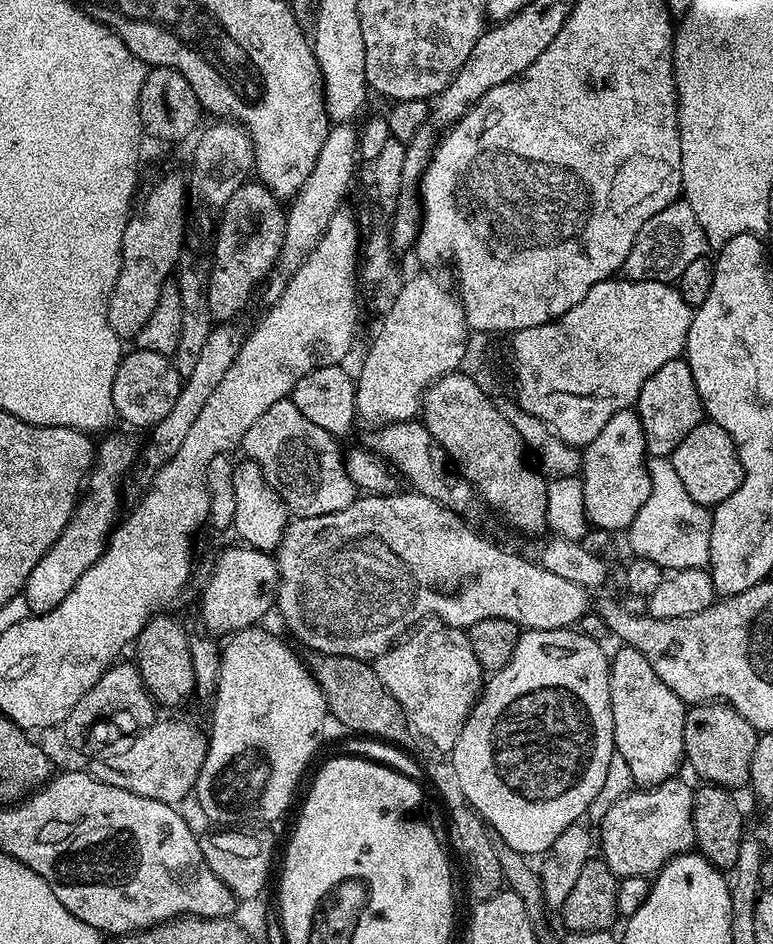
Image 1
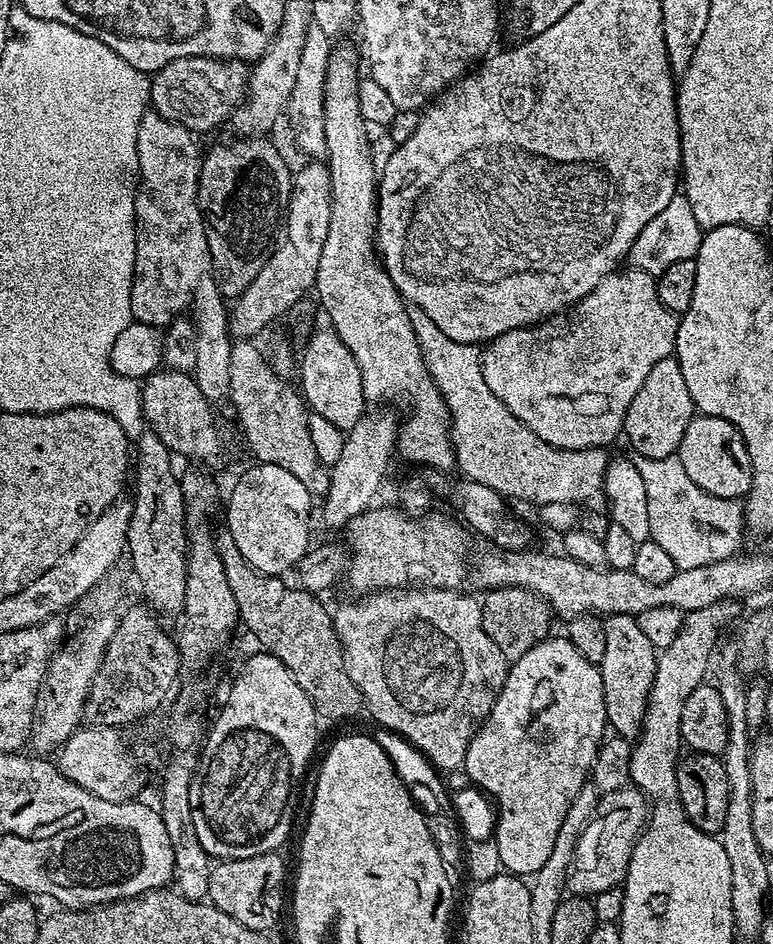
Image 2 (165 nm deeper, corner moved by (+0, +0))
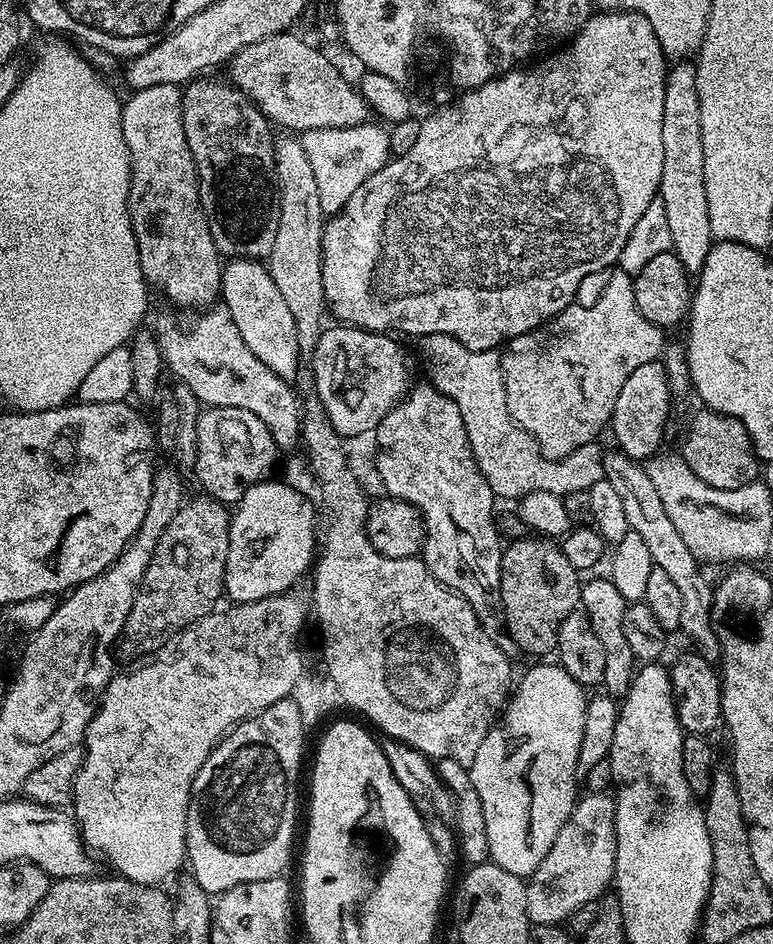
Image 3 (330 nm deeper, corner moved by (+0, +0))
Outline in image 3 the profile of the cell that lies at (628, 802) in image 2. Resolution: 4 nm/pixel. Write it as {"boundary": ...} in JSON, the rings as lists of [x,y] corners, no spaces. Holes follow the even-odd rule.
{"boundary":[[[607,791],[588,792],[581,795],[572,808],[568,821],[558,830],[558,838],[550,846],[546,858],[538,862],[538,870],[527,877],[526,914],[533,925],[563,925],[578,910],[578,906],[586,906],[586,902],[600,900],[604,892],[613,887],[616,874],[616,802]]]}

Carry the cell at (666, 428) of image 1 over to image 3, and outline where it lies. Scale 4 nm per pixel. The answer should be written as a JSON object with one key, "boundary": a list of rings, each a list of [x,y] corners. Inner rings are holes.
{"boundary":[[[651,360],[638,366],[638,370],[634,370],[630,378],[626,378],[622,391],[618,394],[618,402],[614,402],[610,433],[616,439],[615,447],[637,462],[655,457],[661,451],[660,443],[663,442],[664,431],[668,428],[672,399],[674,393],[668,381],[668,372],[660,360]]]}

